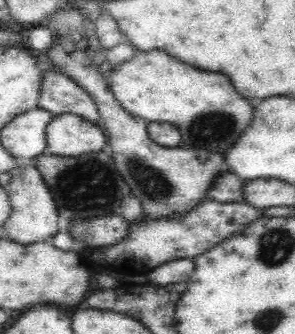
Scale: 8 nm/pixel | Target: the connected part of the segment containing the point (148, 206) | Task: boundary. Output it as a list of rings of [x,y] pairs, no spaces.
[[[53,39],[49,53],[46,53],[55,65],[55,70],[75,80],[95,101],[100,114],[100,125],[107,133],[108,150],[111,153],[117,171],[126,185],[126,191],[141,201],[144,215],[149,219],[169,219],[185,215],[195,209],[201,201],[208,199],[207,191],[213,189],[215,177],[227,169],[222,153],[207,149],[165,147],[153,142],[147,132],[148,123],[125,111],[110,92],[107,78],[97,65],[91,64],[86,50],[67,52]]]

